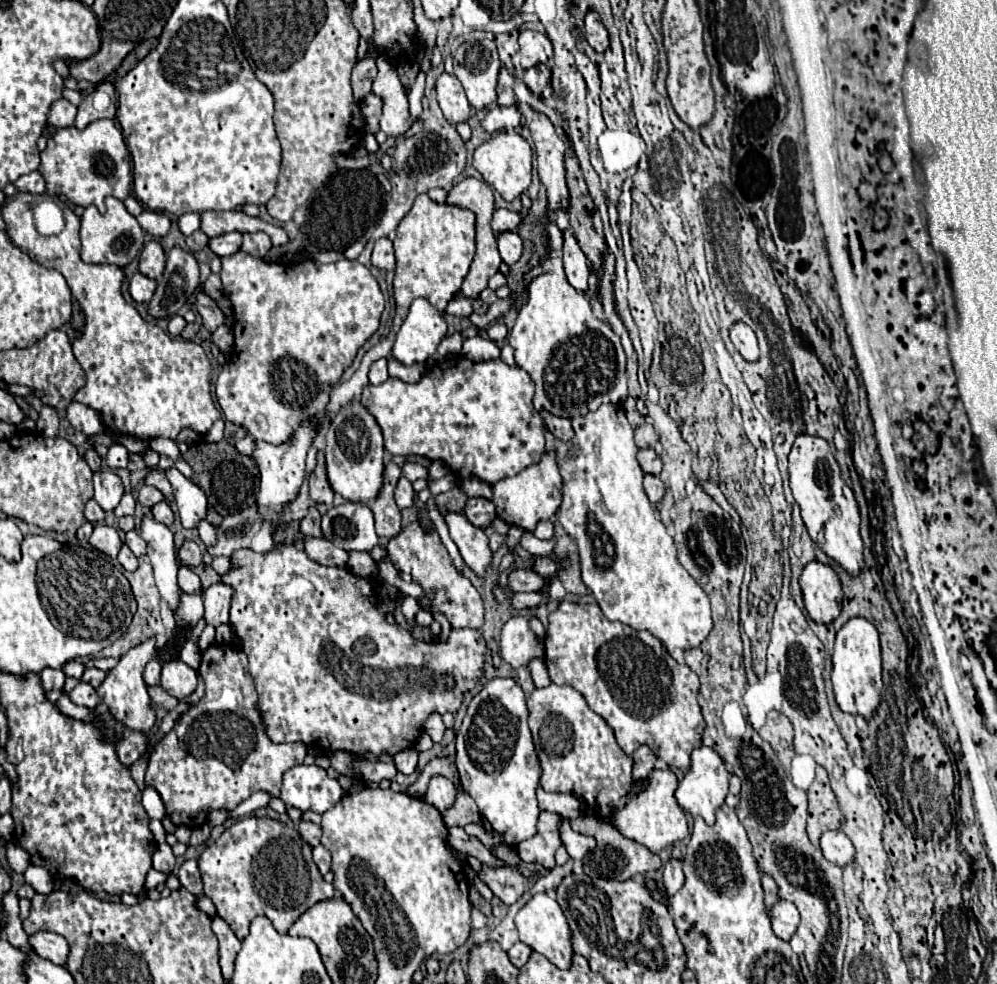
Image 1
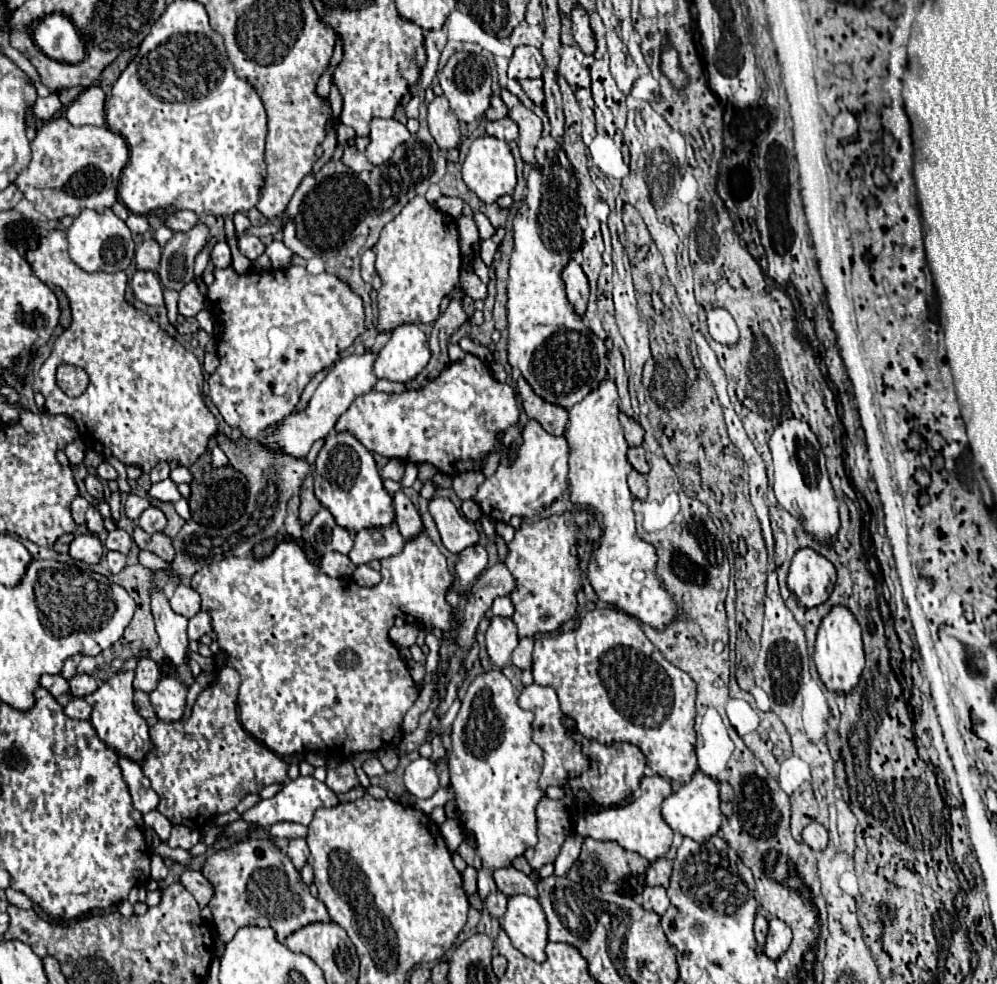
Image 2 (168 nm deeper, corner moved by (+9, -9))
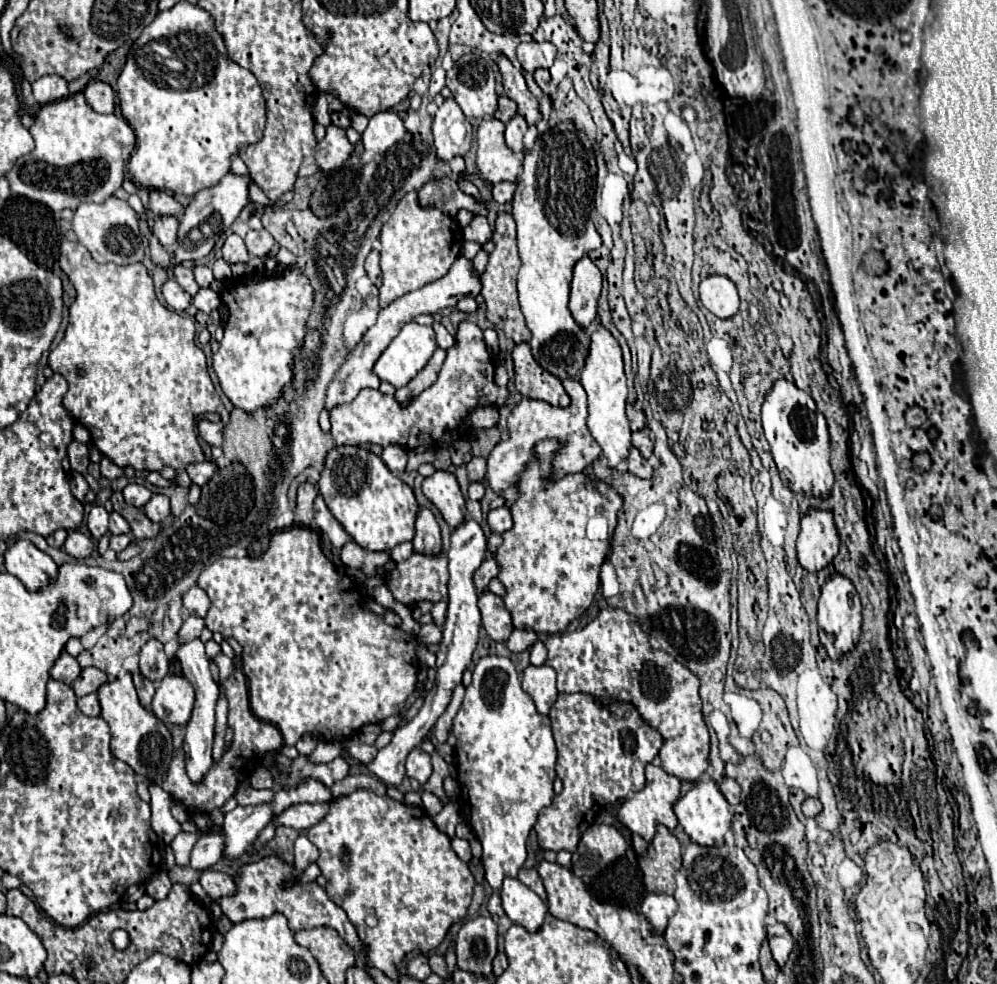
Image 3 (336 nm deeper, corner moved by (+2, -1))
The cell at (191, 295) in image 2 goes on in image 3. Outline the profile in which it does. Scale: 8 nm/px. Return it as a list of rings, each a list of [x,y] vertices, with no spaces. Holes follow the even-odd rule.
[[[175,266],[175,280],[179,282],[179,286],[183,290],[187,290],[187,294],[191,294],[191,298],[199,292],[199,286],[195,282],[195,276],[193,276],[193,270],[189,270],[187,266]]]

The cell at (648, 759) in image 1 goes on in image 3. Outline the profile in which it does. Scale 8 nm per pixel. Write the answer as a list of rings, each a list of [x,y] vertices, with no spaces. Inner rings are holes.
[[[559,694],[557,702],[553,704],[551,712],[551,726],[553,726],[553,736],[557,742],[557,776],[563,780],[563,792],[553,798],[553,804],[545,808],[539,814],[539,820],[535,824],[537,836],[539,836],[539,846],[543,850],[575,850],[577,842],[591,826],[591,810],[597,812],[609,804],[615,804],[621,798],[631,798],[635,792],[639,792],[645,786],[645,766],[653,762],[653,758],[661,750],[661,734],[653,730],[649,724],[645,724],[635,710],[633,704],[627,702],[611,702],[609,706],[597,704],[591,696],[587,694]]]

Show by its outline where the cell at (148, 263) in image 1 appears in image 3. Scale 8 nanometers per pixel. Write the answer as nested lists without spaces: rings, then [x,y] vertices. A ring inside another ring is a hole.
[[[157,218],[155,220],[153,236],[161,242],[163,248],[169,248],[169,246],[175,244],[175,240],[177,240],[177,226],[179,226],[177,218]]]

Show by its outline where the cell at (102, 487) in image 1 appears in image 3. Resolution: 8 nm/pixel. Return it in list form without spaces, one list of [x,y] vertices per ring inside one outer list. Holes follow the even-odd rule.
[[[95,504],[87,516],[87,526],[89,526],[91,536],[99,540],[107,532],[107,524],[109,524],[109,512],[103,506]]]

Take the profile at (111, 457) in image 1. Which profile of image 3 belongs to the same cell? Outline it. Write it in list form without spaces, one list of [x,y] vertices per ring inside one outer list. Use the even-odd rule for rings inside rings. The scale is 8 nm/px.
[[[103,456],[103,460],[101,460],[101,476],[109,478],[109,480],[115,480],[115,478],[123,476],[123,468],[115,466],[115,462],[111,462],[107,456]]]

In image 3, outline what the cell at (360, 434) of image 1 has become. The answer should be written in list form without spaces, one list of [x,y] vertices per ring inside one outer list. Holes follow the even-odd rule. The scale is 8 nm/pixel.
[[[335,446],[329,450],[319,480],[319,492],[333,516],[359,546],[391,552],[399,542],[413,540],[413,524],[419,510],[415,494],[369,450],[361,446]]]

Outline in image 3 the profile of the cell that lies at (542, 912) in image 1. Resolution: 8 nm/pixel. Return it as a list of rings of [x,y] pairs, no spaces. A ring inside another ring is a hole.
[[[505,878],[501,900],[505,914],[527,932],[539,930],[539,926],[543,926],[543,918],[547,914],[545,902],[517,878]]]

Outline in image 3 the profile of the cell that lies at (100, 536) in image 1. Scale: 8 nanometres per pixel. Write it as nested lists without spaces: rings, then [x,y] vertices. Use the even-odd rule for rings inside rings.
[[[71,530],[65,544],[63,544],[63,548],[73,558],[87,558],[95,552],[95,542],[91,540],[91,536],[83,534],[81,530]]]

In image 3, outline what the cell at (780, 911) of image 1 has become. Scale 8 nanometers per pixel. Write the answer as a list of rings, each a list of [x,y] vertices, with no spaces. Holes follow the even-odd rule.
[[[775,922],[771,926],[767,926],[767,940],[773,952],[773,958],[779,966],[783,966],[793,950],[793,938],[791,932],[787,930],[787,926],[783,926],[781,922]]]

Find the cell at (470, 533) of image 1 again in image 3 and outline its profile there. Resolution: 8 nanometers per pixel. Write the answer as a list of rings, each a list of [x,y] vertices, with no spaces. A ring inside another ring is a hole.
[[[437,470],[433,476],[423,480],[423,494],[439,508],[445,522],[455,528],[463,518],[467,518],[465,498],[459,490],[455,474]]]

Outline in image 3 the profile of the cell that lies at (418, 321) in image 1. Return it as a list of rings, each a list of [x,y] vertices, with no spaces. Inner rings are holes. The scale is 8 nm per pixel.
[[[409,322],[401,328],[401,332],[391,340],[391,344],[377,360],[375,374],[381,380],[401,388],[413,380],[417,372],[429,362],[435,348],[437,344],[433,326]]]

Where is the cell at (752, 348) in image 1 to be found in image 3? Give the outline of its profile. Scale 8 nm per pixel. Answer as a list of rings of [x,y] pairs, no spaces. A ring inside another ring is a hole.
[[[709,276],[699,286],[703,306],[717,318],[733,318],[739,312],[739,296],[735,284],[725,276]]]

